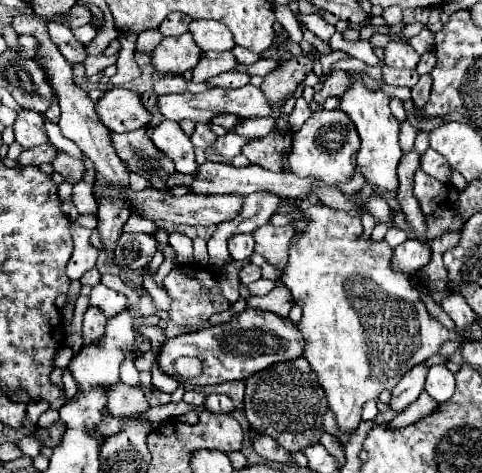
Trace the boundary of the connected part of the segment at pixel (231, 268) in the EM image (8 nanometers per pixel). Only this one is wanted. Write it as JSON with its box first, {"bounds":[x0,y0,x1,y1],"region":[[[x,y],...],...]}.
{"bounds":[218,258,249,304],"region":[[[249,258],[244,261],[234,261],[232,264],[226,264],[218,274],[222,295],[230,304],[234,304],[240,298],[238,273],[242,266],[249,263]]]}

